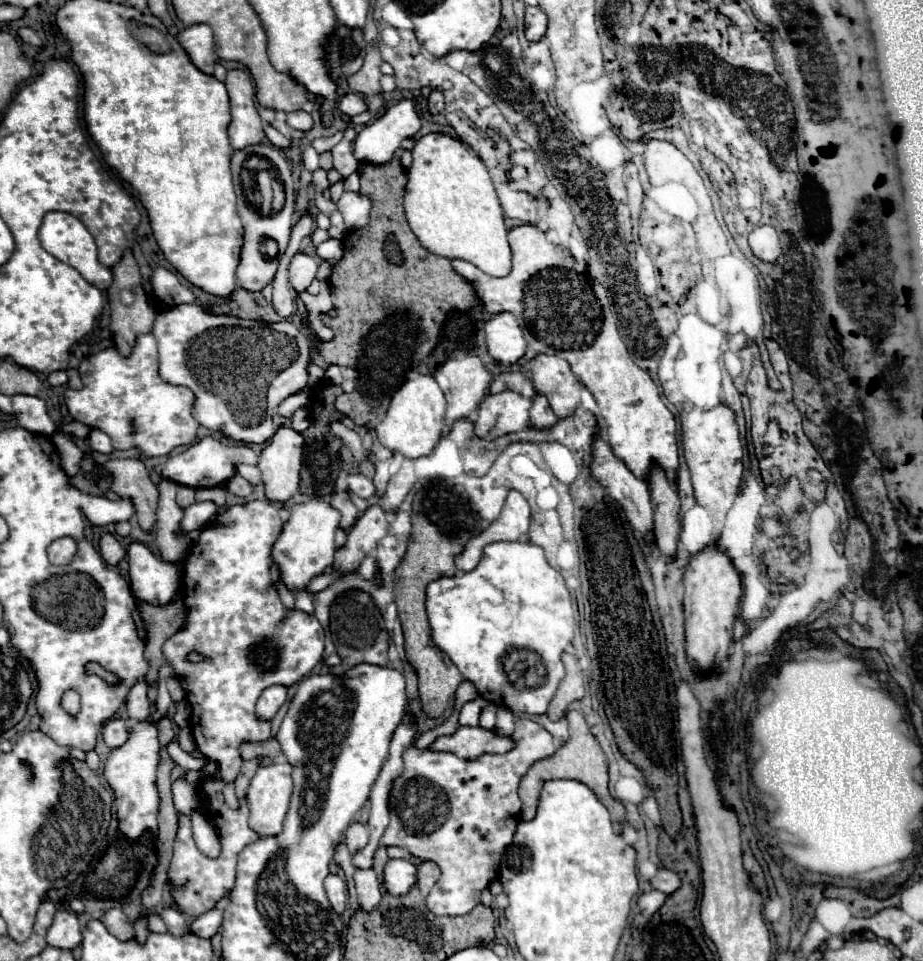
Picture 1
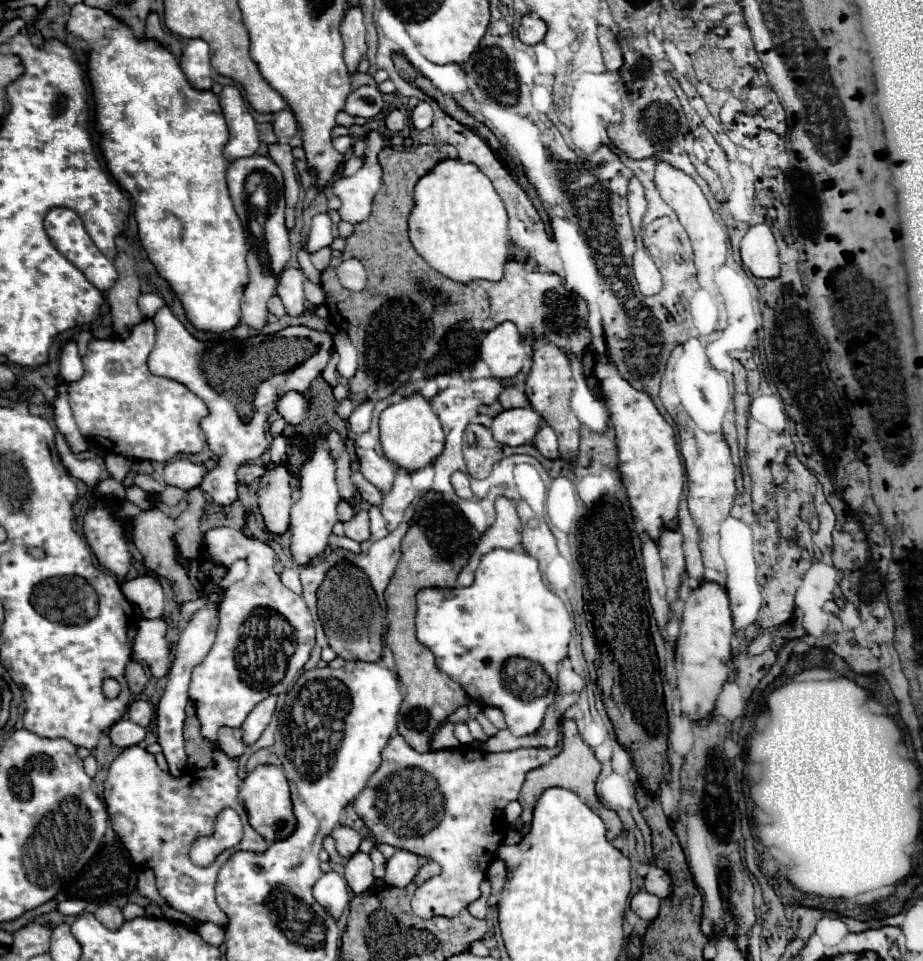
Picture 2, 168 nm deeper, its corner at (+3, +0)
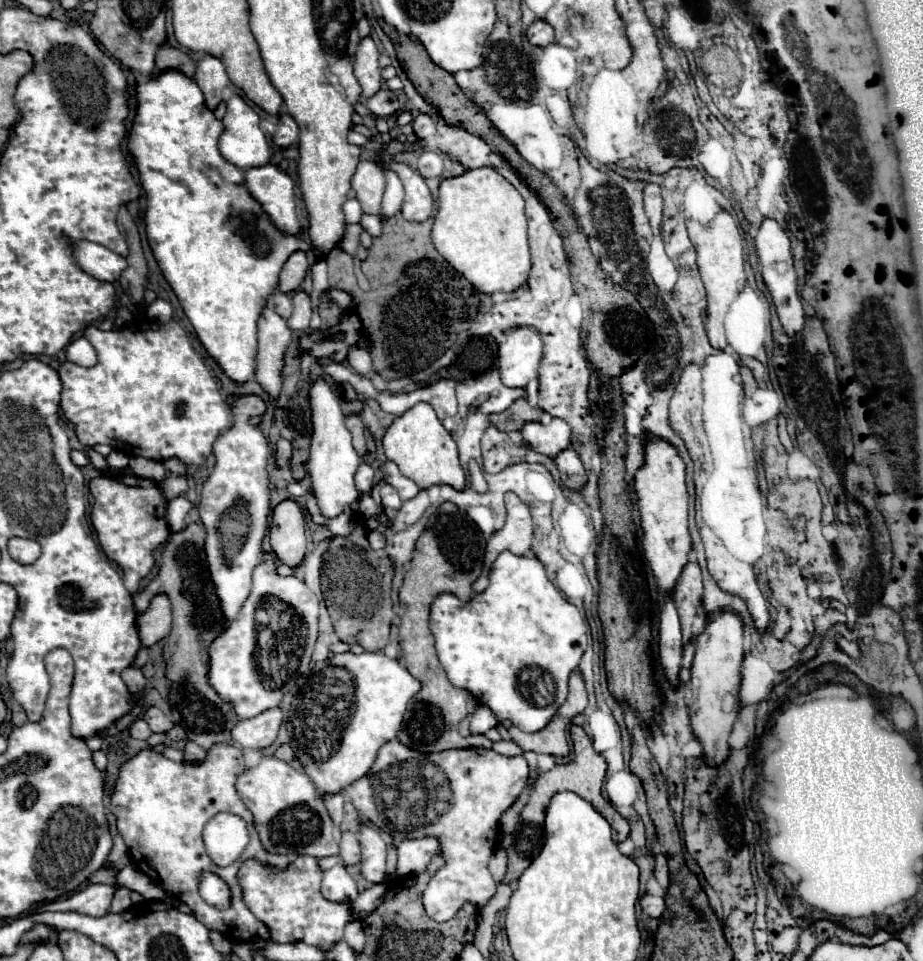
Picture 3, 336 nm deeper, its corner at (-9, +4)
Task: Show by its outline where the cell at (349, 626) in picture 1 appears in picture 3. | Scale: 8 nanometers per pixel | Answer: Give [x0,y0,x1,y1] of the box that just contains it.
[320,518,394,650]

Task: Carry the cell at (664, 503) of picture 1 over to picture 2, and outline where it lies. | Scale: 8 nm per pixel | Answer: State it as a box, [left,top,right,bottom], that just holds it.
[658,528,686,606]

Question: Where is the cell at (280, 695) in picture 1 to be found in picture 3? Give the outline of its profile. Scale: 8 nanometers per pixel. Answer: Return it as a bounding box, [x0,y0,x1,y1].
[230,708,282,750]

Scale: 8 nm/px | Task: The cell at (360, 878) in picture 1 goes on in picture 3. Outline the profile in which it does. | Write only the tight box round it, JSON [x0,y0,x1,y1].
[360,822,386,884]

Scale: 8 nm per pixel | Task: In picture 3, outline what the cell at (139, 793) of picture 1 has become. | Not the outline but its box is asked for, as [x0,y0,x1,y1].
[110,742,297,942]

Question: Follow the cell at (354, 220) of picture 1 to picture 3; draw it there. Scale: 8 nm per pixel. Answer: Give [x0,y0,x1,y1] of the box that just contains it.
[352,164,386,214]

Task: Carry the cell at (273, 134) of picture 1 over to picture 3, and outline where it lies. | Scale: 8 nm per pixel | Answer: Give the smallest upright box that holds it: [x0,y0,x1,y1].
[280,252,308,294]

